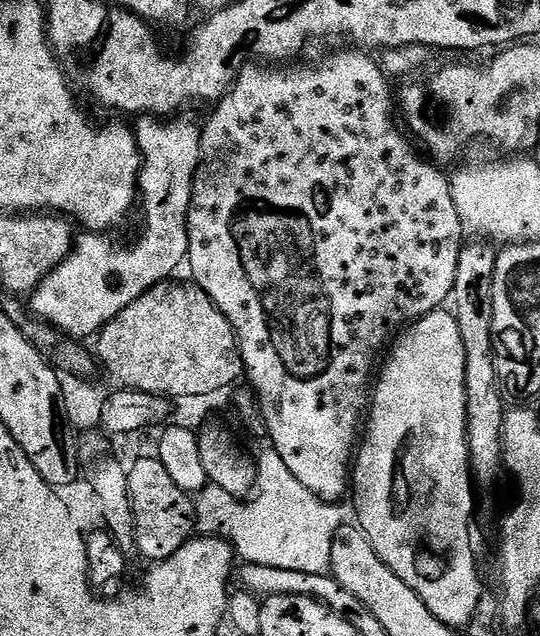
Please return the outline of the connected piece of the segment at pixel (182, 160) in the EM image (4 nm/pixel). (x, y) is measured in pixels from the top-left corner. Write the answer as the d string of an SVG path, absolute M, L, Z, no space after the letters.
M143 117L138 120L139 124L134 124L133 130L135 140L139 143L139 154L141 156L141 166L139 169L139 199L141 200L141 211L143 207L143 228L139 231L139 236L135 239L132 247L115 247L115 243L103 233L83 233L75 240L75 245L71 252L65 257L65 261L61 261L61 265L57 269L53 269L53 273L49 273L49 277L45 277L45 281L41 281L41 285L37 290L32 291L29 296L29 310L37 319L55 328L56 331L64 336L70 337L76 341L87 341L92 337L98 336L103 330L103 326L109 321L113 321L113 317L117 317L117 313L121 313L121 309L125 309L129 305L133 305L133 301L137 301L137 297L144 295L149 289L153 289L158 283L168 282L172 278L171 275L179 266L187 263L187 250L189 249L189 229L187 228L187 218L189 217L189 209L193 201L193 185L195 184L195 174L199 168L199 150L201 149L201 127L197 122L191 119L179 119L183 117Z

